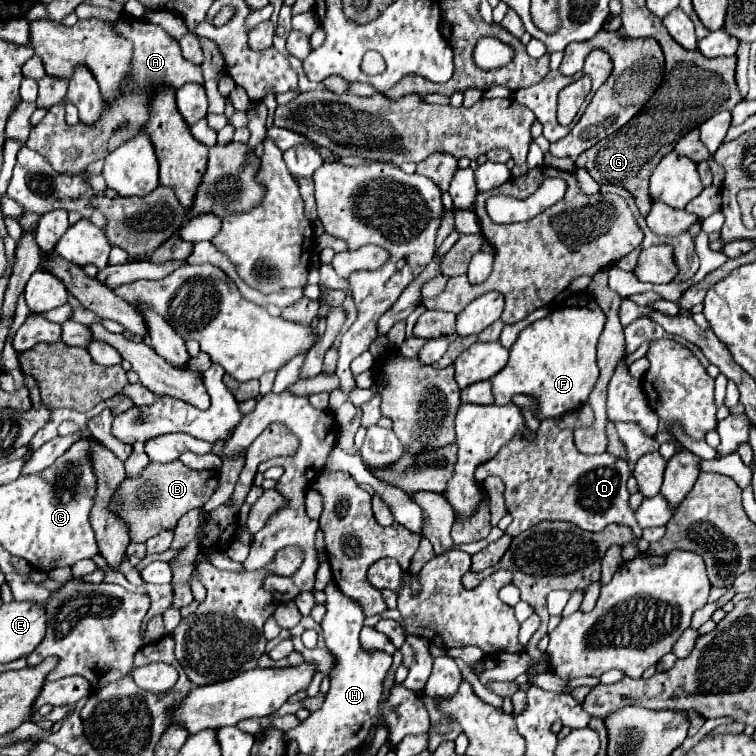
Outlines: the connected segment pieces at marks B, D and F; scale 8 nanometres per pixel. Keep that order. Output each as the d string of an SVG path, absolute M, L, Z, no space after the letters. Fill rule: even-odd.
M178 459L172 463L152 461L136 479L126 477L124 487L120 487L120 495L124 495L124 503L128 503L128 507L124 507L124 519L132 523L132 543L146 543L150 537L158 535L160 529L174 529L178 519L186 511L202 507L216 487L216 471L194 471Z
M554 419L542 420L536 433L538 437L534 443L524 443L520 435L516 435L516 439L502 447L496 457L476 469L476 479L480 483L486 477L496 475L506 485L506 509L514 517L506 529L508 535L516 537L536 523L550 519L570 521L586 531L600 531L610 523L620 523L632 527L636 537L642 537L640 527L636 527L634 511L628 507L630 493L626 489L626 481L630 477L630 467L624 459L610 453L580 453L574 447L572 431L558 429Z
M577 292L563 300L546 319L522 329L510 349L506 367L490 377L496 403L506 405L516 393L534 395L542 405L542 419L580 409L600 377L596 343L604 325L606 313L600 311L600 305L586 292Z

